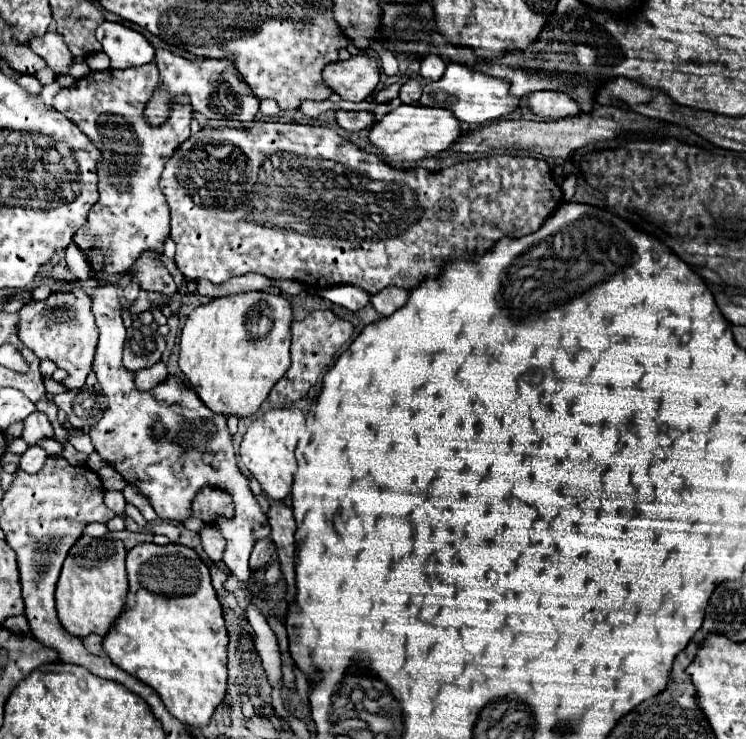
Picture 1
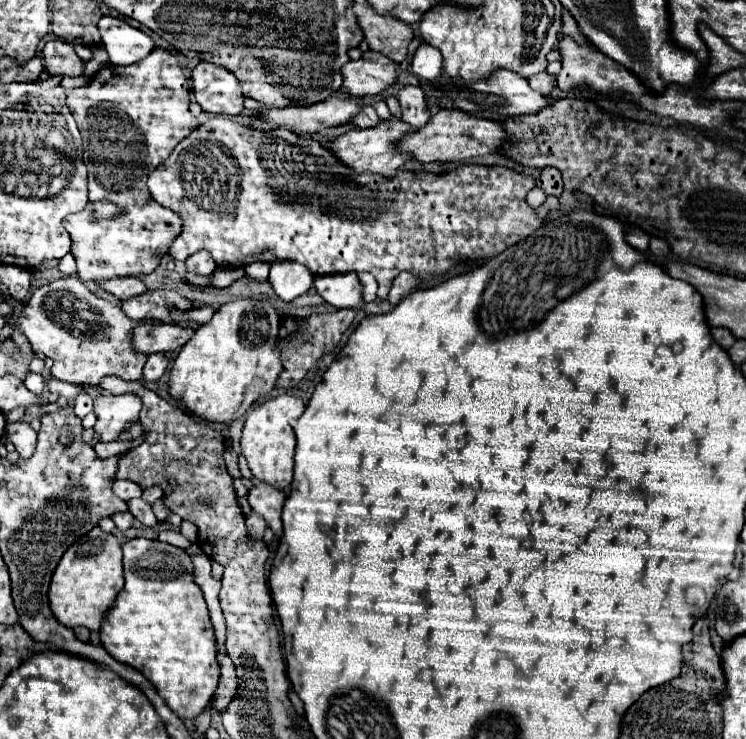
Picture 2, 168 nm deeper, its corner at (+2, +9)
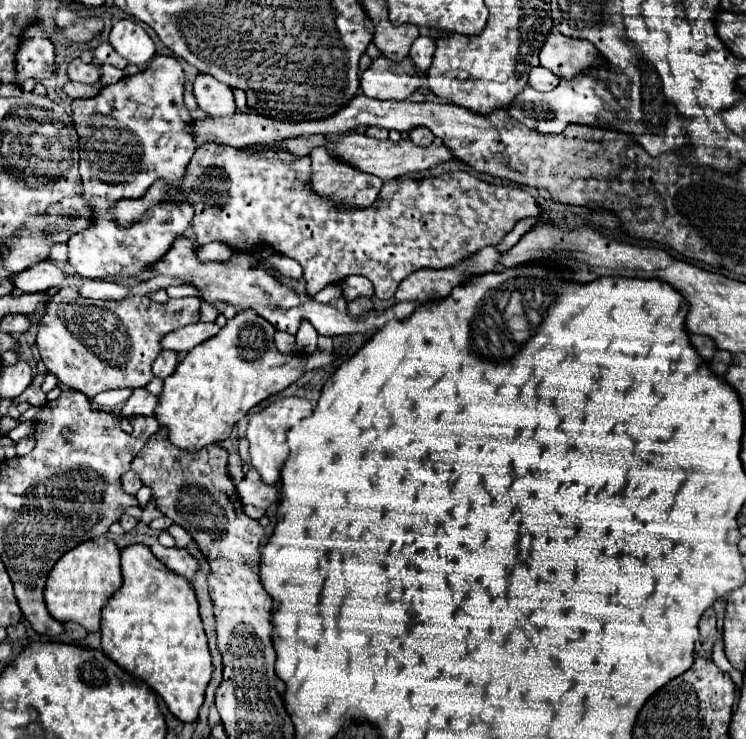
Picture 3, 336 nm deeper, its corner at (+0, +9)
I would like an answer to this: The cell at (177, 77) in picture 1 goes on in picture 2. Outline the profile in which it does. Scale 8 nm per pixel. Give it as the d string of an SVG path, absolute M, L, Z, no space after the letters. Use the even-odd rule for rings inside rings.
M199 62L191 70L195 100L205 112L237 116L243 112L245 96L235 74L211 62Z

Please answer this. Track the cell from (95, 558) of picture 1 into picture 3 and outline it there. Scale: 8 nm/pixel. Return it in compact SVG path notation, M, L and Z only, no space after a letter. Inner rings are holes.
M109 536L87 540L69 550L67 554L63 554L59 562L51 568L45 584L45 604L49 614L59 622L71 620L81 624L87 632L97 632L103 604L121 586L119 556L121 550Z

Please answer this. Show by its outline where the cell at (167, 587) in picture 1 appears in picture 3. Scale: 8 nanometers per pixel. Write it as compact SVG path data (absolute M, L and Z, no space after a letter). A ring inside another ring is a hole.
M131 544L121 552L123 586L107 600L101 616L101 646L103 652L115 660L125 672L147 682L167 704L169 712L181 722L195 722L205 698L205 688L213 674L207 636L199 618L199 604L195 592L183 576L171 572L161 564L153 552L143 544Z

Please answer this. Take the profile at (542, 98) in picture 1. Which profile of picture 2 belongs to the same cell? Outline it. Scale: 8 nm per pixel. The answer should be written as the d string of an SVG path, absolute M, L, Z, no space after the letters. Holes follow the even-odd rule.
M539 72L539 74L535 74L535 76L529 78L529 84L531 84L533 90L537 90L537 92L541 92L541 94L549 94L549 92L553 90L555 80L553 80L553 76L549 76L547 72Z

